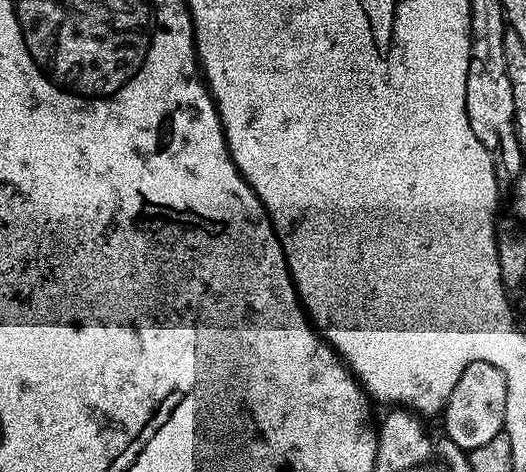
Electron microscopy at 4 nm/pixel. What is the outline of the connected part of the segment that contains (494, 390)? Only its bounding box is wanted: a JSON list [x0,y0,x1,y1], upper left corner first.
[442,361,506,451]

